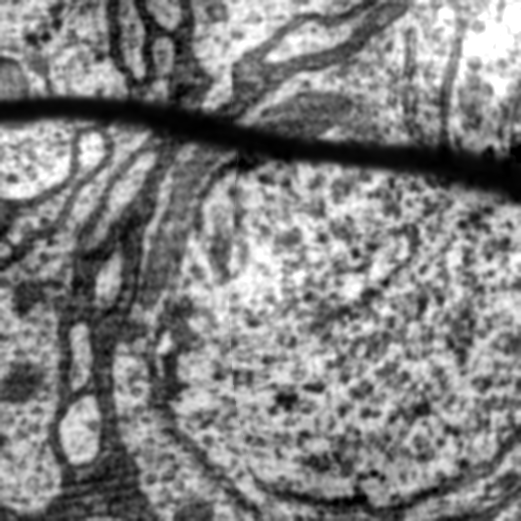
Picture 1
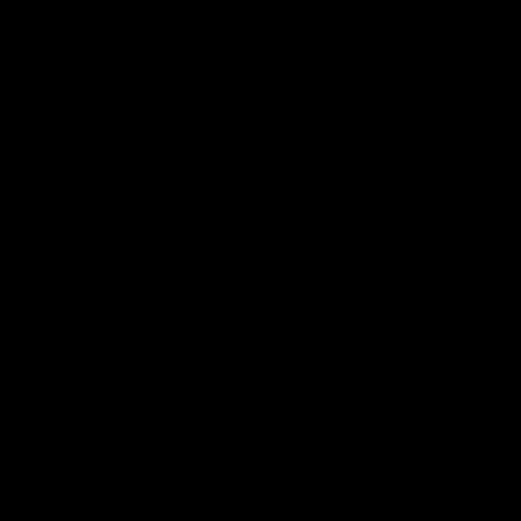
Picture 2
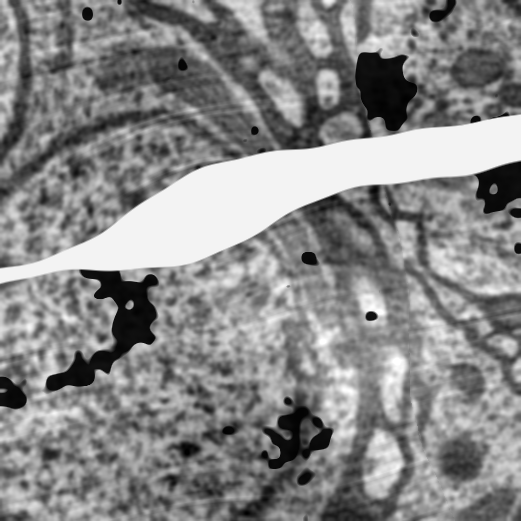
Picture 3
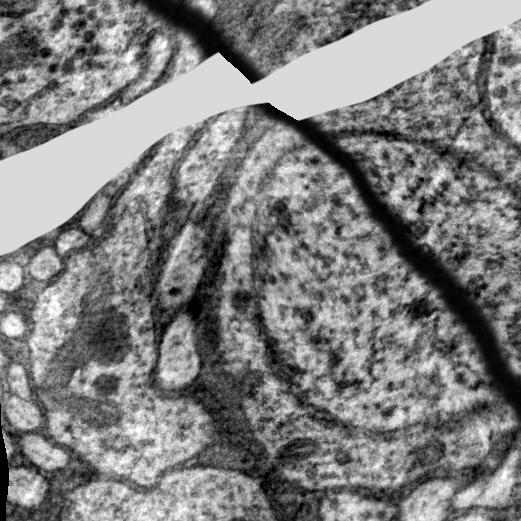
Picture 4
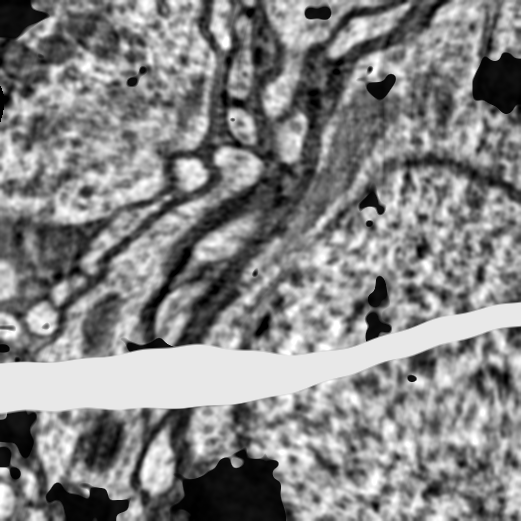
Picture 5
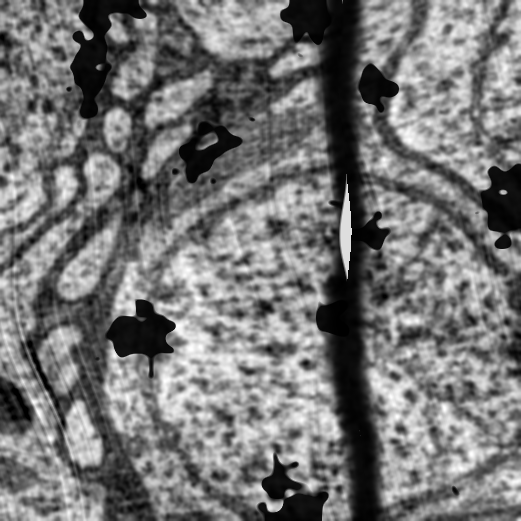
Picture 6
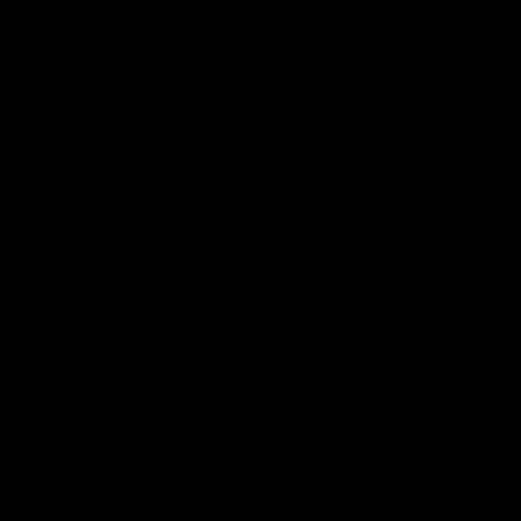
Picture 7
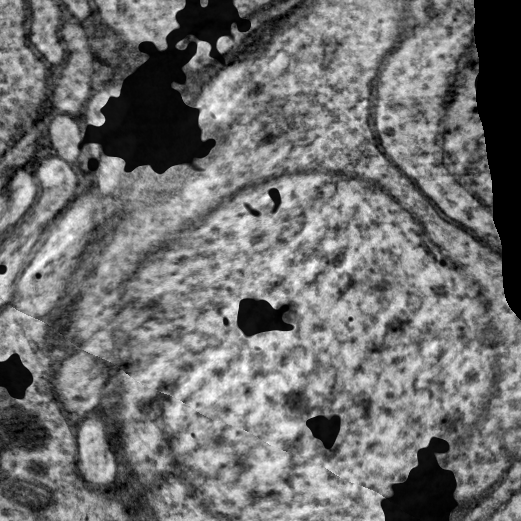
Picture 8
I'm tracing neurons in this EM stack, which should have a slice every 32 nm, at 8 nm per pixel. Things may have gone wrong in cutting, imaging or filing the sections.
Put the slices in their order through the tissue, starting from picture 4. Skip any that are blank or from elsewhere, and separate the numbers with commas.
4, 8, 6, 5, 3, 1

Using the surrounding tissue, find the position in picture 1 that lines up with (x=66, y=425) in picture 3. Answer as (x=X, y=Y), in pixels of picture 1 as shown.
(x=411, y=376)

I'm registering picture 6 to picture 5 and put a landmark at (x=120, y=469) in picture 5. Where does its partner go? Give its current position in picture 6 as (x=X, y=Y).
(x=36, y=437)

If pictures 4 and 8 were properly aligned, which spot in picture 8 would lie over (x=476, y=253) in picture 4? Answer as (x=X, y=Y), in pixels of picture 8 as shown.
(x=395, y=283)

